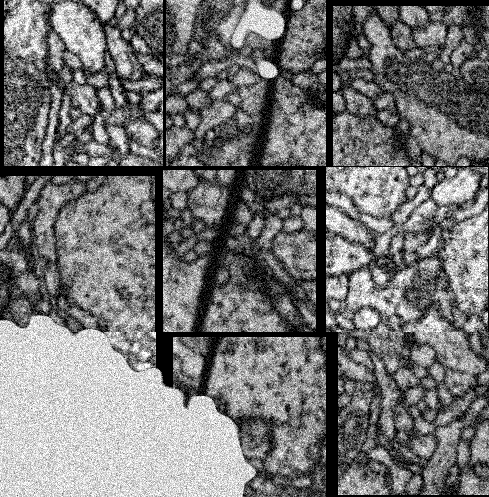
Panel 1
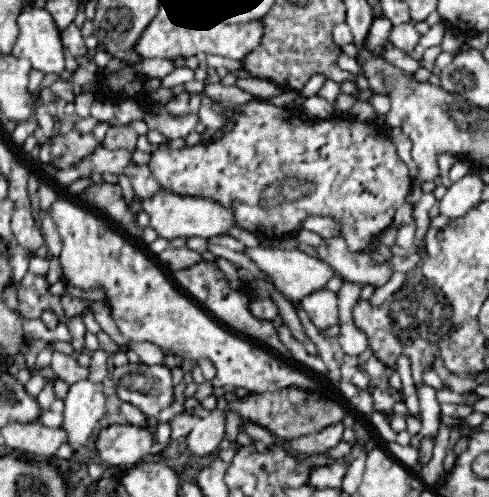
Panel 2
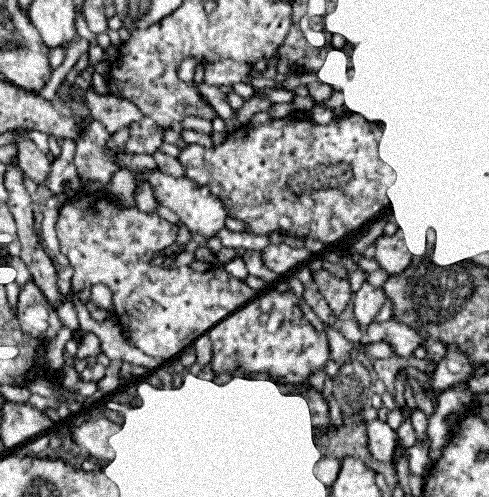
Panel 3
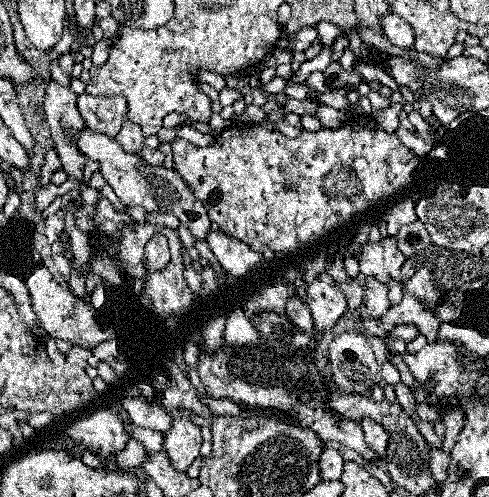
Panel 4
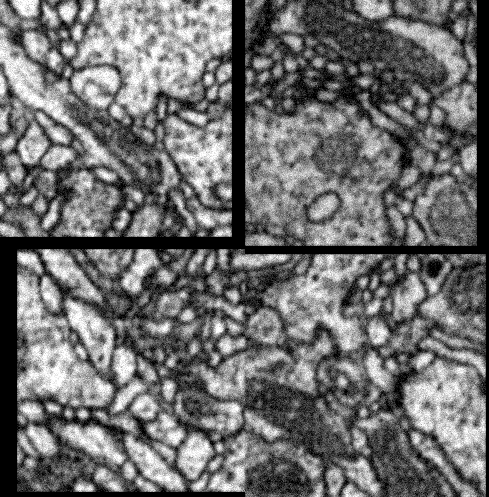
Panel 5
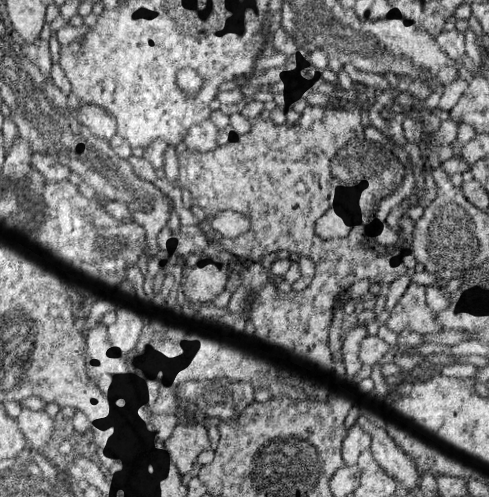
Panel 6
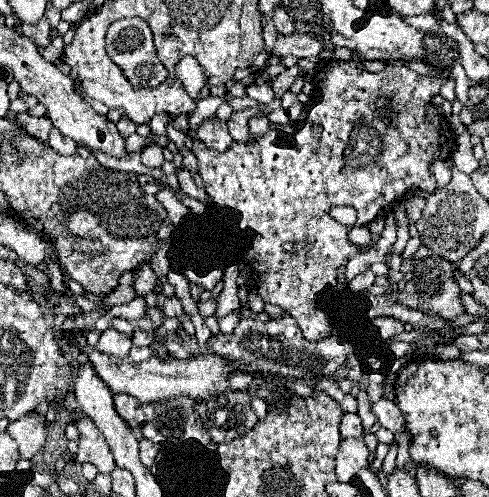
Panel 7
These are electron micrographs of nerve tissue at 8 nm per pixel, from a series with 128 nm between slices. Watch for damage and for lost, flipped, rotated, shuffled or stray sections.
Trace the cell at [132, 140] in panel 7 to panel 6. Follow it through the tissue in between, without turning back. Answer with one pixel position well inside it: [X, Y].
[154, 153]

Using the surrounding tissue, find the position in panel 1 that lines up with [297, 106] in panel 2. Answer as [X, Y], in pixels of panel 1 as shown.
[304, 89]

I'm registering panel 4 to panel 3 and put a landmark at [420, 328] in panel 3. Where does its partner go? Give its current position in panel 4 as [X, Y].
[425, 321]

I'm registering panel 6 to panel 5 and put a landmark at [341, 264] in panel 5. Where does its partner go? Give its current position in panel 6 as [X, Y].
[333, 280]

